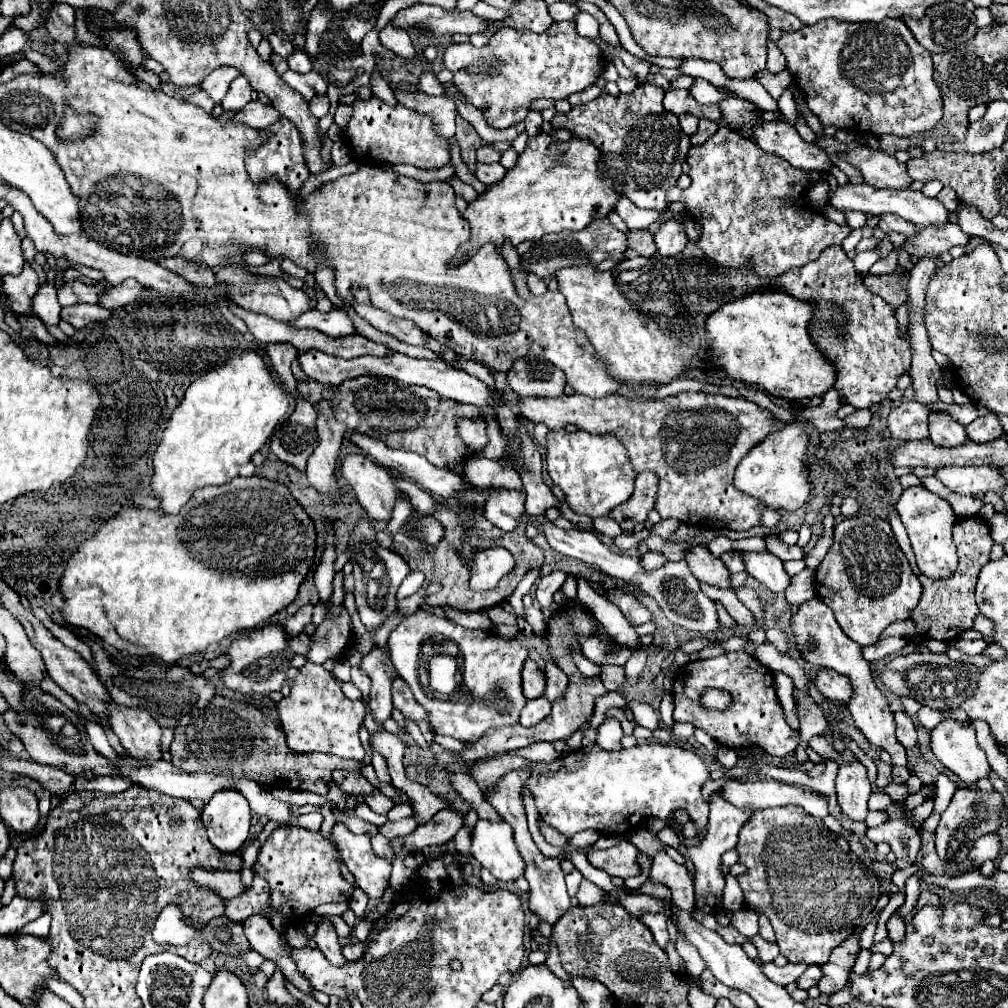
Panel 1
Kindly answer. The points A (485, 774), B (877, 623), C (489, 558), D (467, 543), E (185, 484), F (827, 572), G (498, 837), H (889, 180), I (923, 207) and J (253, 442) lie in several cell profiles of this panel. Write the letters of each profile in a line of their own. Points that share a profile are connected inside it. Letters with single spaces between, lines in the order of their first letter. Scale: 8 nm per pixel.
A
B F
C
D
E J
G
H
I

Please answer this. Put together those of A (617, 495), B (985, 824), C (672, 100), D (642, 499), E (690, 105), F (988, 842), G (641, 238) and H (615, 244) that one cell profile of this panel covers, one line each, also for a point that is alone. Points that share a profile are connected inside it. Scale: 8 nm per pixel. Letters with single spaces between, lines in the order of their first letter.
A
B
C E
D
F
G
H

